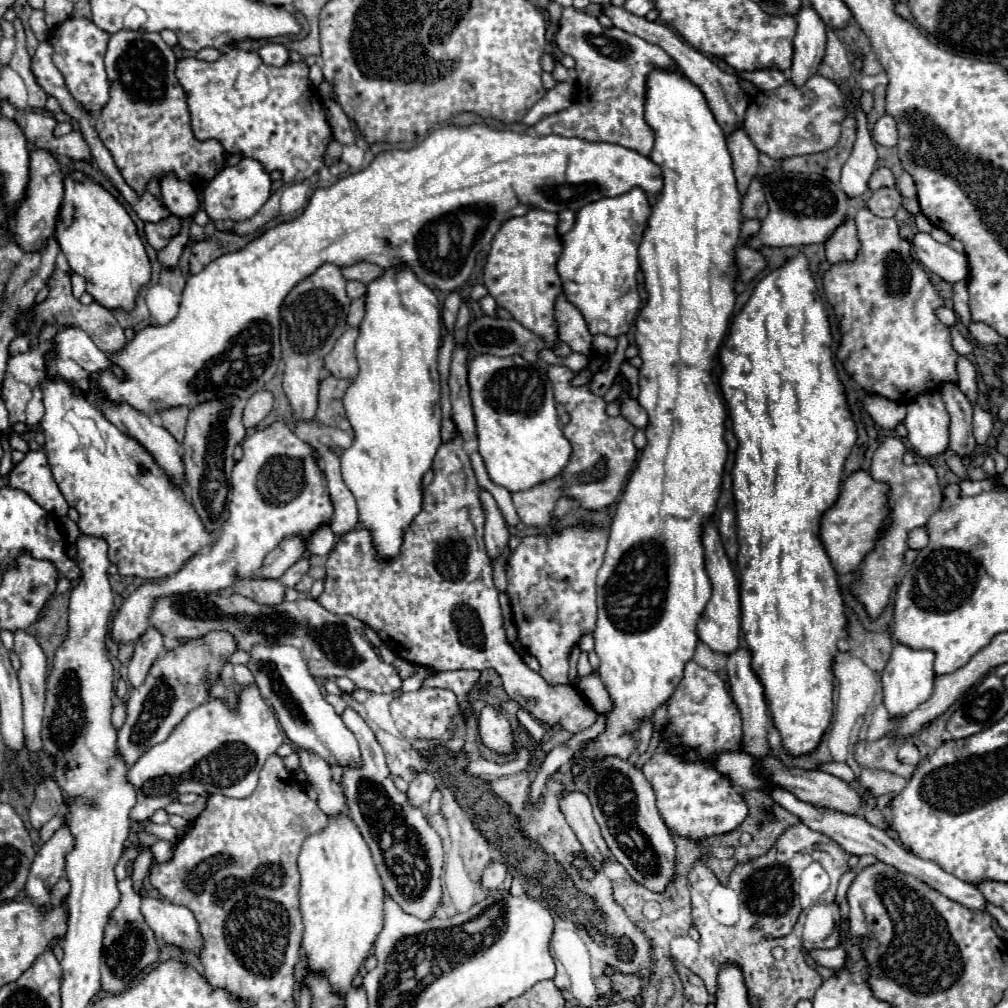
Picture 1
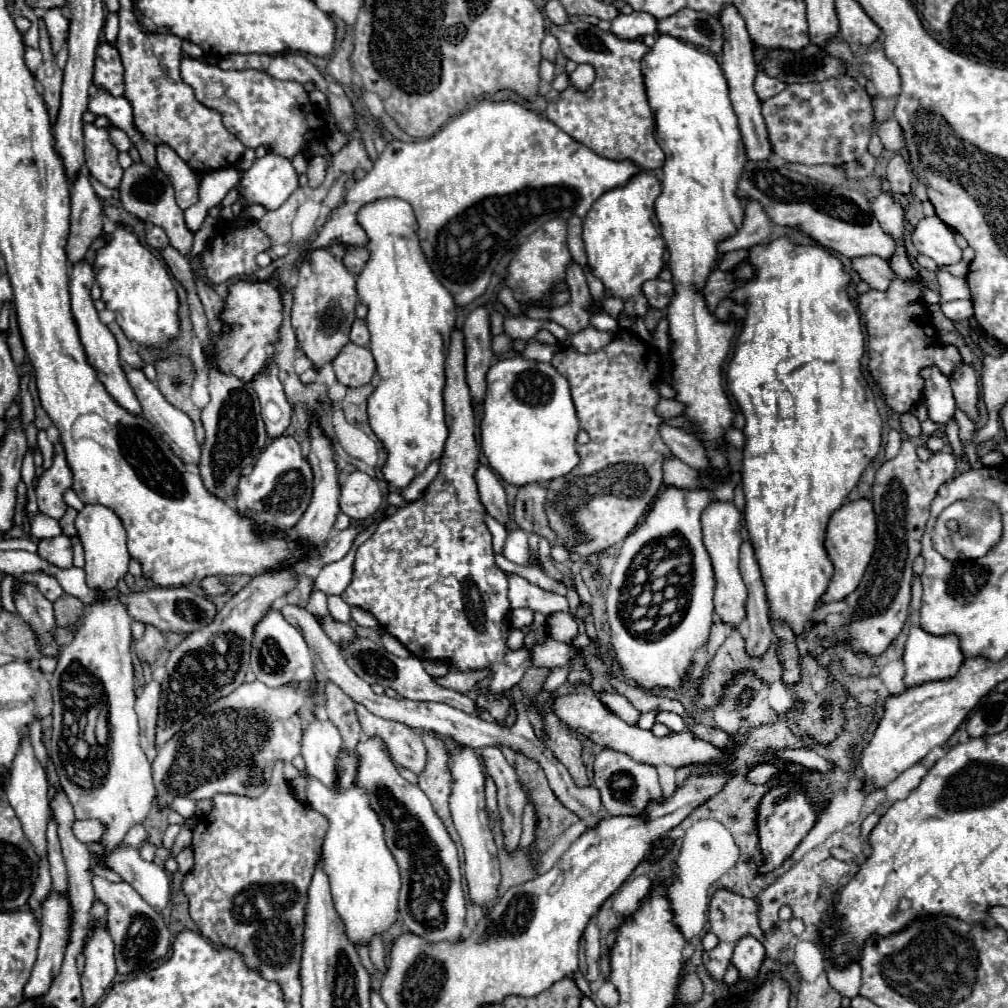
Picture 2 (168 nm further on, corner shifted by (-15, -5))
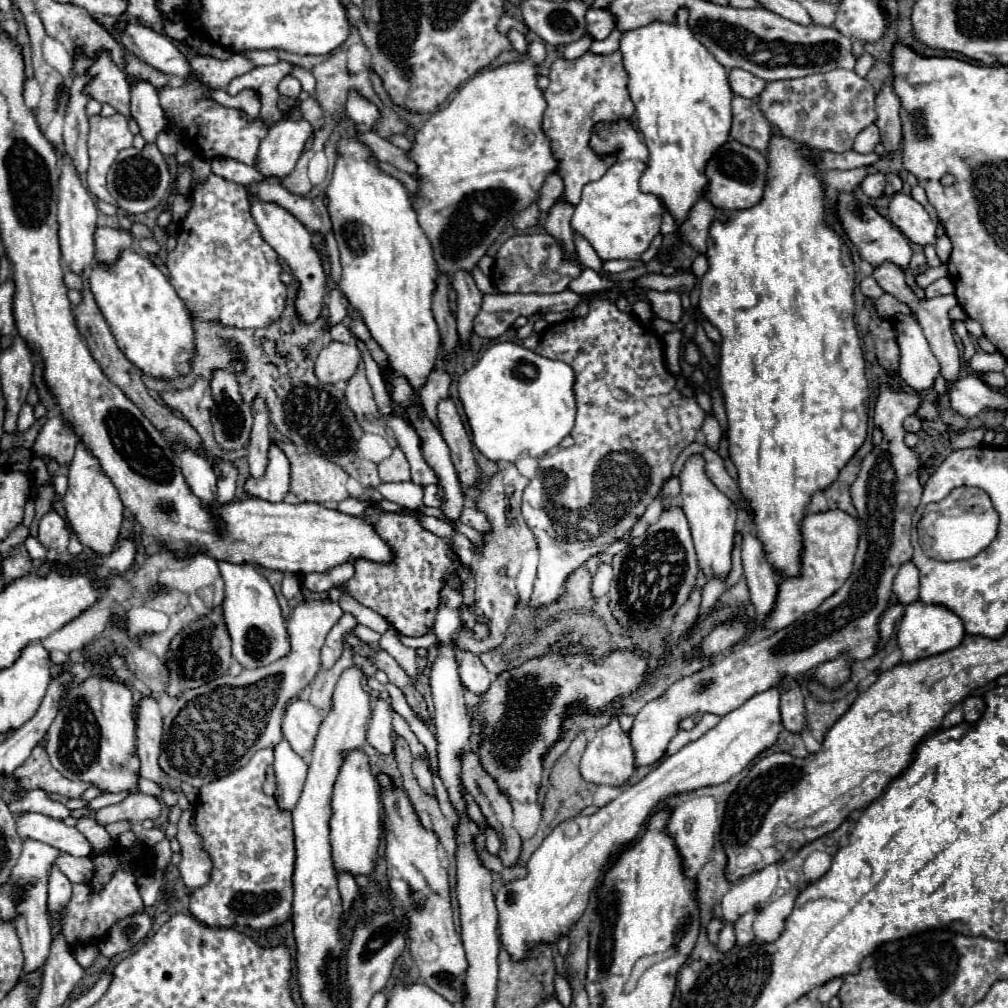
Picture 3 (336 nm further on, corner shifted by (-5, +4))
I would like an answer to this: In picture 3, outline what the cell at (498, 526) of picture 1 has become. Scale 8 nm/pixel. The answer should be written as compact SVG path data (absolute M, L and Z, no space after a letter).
M451 399L439 401L437 419L439 419L439 431L451 449L451 459L453 459L453 465L459 473L461 483L467 487L477 485L479 473L477 473L477 463L471 453L471 441L469 441L469 435L461 423L461 417L455 409L455 403Z

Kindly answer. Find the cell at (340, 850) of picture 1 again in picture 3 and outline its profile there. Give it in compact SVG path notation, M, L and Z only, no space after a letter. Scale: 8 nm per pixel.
M363 749L343 753L343 763L333 787L331 847L335 869L351 875L369 875L375 869L377 845L381 835L381 785L371 771L369 757Z

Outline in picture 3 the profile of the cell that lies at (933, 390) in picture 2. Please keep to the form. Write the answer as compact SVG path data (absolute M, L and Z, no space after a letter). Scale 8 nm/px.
M897 313L893 317L893 327L897 333L897 345L901 349L899 373L905 383L915 391L927 391L933 387L939 375L939 363L929 349L923 329L911 315Z

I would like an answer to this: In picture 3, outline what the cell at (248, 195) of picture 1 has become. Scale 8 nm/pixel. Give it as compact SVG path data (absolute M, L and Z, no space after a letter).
M283 117L273 123L267 137L261 141L257 155L257 169L263 175L289 175L299 161L313 127L309 121Z

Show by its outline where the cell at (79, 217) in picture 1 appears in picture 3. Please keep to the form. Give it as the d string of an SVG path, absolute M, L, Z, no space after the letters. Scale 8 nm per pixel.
M131 249L123 251L113 267L95 265L89 281L117 347L139 371L163 381L189 375L195 357L191 315L185 311L185 303L169 279L145 255Z

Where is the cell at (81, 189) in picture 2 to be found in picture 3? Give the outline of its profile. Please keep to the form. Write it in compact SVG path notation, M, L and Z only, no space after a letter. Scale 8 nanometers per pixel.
M81 73L73 77L71 89L69 89L69 101L65 109L65 127L63 127L63 141L65 141L65 153L73 157L75 167L79 173L87 171L89 157L87 157L87 133L89 133L89 117L85 113L85 107L89 103L89 95L83 93L83 89L89 85L93 77L89 73Z

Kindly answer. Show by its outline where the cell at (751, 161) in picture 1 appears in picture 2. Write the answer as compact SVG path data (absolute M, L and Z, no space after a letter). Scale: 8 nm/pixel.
M725 6L725 10L721 12L721 22L723 22L723 32L727 34L727 46L723 46L723 72L729 84L729 96L733 102L733 110L739 118L739 130L741 130L741 138L743 138L743 146L747 152L747 158L753 162L759 160L767 160L773 150L769 144L769 136L767 136L767 128L765 128L765 120L761 116L761 100L757 98L755 90L753 90L753 82L757 76L757 68L755 68L755 60L751 58L751 40L749 34L745 30L745 22L739 16L739 12L733 6Z

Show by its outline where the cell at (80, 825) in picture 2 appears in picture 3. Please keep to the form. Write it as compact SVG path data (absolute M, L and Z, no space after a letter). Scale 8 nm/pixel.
M131 793L123 803L99 809L95 813L95 819L101 825L121 821L121 819L141 823L145 819L157 819L161 815L161 809L163 809L163 805L161 805L161 801L157 797L143 795L143 793Z

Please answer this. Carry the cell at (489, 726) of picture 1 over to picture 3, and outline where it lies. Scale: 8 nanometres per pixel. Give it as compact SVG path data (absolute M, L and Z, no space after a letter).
M471 651L461 653L459 675L461 675L463 685L475 695L483 695L489 689L489 683L493 681L493 675L485 669L481 659Z

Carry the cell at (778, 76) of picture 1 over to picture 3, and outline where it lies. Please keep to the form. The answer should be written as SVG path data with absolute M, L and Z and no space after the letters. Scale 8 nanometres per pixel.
M731 69L729 83L731 83L731 91L735 95L741 95L747 99L755 99L765 89L765 81L761 81L759 77L755 77L753 73L743 71L743 69Z

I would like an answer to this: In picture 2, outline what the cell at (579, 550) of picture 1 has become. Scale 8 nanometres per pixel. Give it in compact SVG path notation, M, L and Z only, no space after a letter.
M507 530L507 542L503 548L503 556L511 560L513 564L519 566L529 566L529 546L527 546L527 536L523 530Z

